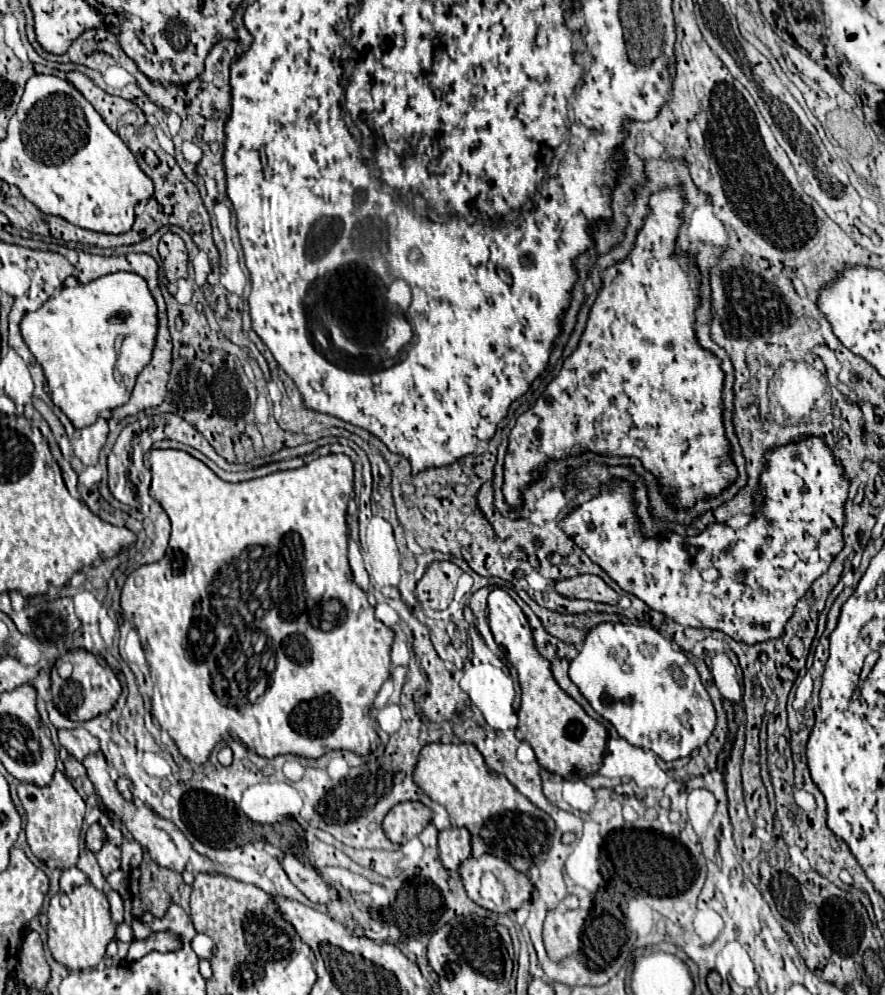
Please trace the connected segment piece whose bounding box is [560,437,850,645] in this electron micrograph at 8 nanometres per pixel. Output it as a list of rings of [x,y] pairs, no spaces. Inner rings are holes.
[[[802,437],[800,441],[780,445],[780,449],[768,449],[764,469],[758,477],[758,489],[762,493],[762,505],[742,529],[732,529],[730,525],[716,521],[694,537],[680,537],[678,533],[670,533],[668,539],[648,537],[636,515],[634,483],[624,479],[600,485],[598,493],[590,501],[576,505],[560,525],[566,537],[570,537],[592,563],[650,609],[664,613],[684,627],[718,629],[734,641],[756,645],[784,635],[784,627],[792,617],[798,599],[804,597],[812,583],[826,573],[840,549],[844,549],[842,527],[850,481],[822,437]],[[706,569],[716,569],[718,577],[714,581],[704,581],[702,571]]]

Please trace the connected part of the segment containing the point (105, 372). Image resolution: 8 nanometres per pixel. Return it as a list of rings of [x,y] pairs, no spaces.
[[[110,273],[74,289],[64,287],[38,311],[26,313],[20,323],[28,349],[44,369],[52,403],[64,411],[74,427],[88,427],[102,411],[112,411],[128,401],[136,375],[150,363],[156,329],[156,301],[148,291],[146,281],[136,273]]]

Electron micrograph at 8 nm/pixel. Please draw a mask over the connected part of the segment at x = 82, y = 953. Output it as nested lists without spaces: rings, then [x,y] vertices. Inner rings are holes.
[[[84,883],[68,895],[56,893],[48,905],[48,921],[48,947],[52,957],[68,969],[96,967],[104,959],[106,945],[116,933],[116,925],[110,919],[108,899],[92,883]]]

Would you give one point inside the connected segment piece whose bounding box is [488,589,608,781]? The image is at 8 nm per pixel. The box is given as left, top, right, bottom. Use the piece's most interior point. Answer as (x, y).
(567, 741)

